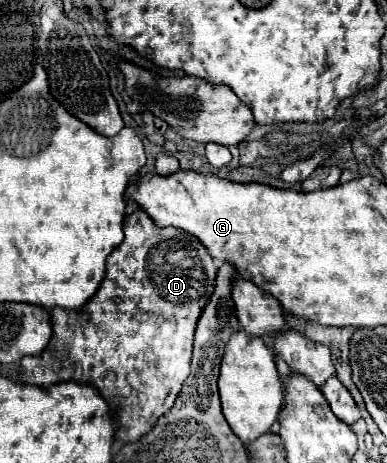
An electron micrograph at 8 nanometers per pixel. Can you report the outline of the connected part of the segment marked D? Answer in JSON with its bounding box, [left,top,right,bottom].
[20,210,216,442]

